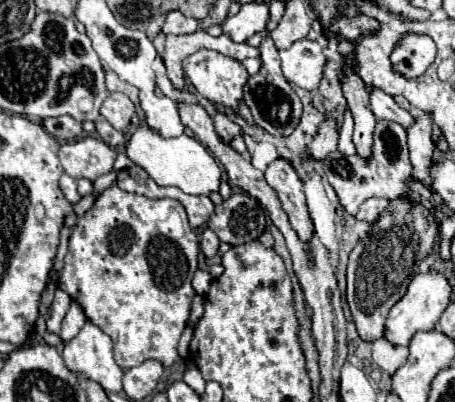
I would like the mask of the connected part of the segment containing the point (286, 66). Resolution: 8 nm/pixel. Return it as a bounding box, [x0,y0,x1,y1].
[279,40,325,90]

